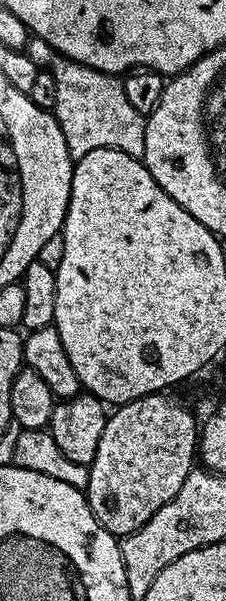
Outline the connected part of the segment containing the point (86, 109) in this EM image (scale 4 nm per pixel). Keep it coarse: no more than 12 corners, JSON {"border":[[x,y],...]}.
{"border":[[48,42],[25,51],[56,81],[52,112],[74,161],[143,158],[147,120],[115,74]]}

